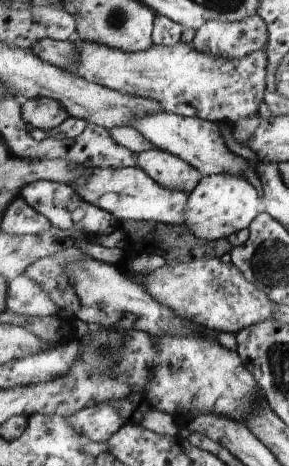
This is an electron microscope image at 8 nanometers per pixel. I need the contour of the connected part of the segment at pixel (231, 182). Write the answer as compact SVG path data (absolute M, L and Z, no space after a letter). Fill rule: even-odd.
M222 172L204 177L190 193L189 208L186 208L186 225L203 240L220 240L242 229L249 229L262 212L263 198L260 198L258 190L240 174Z

